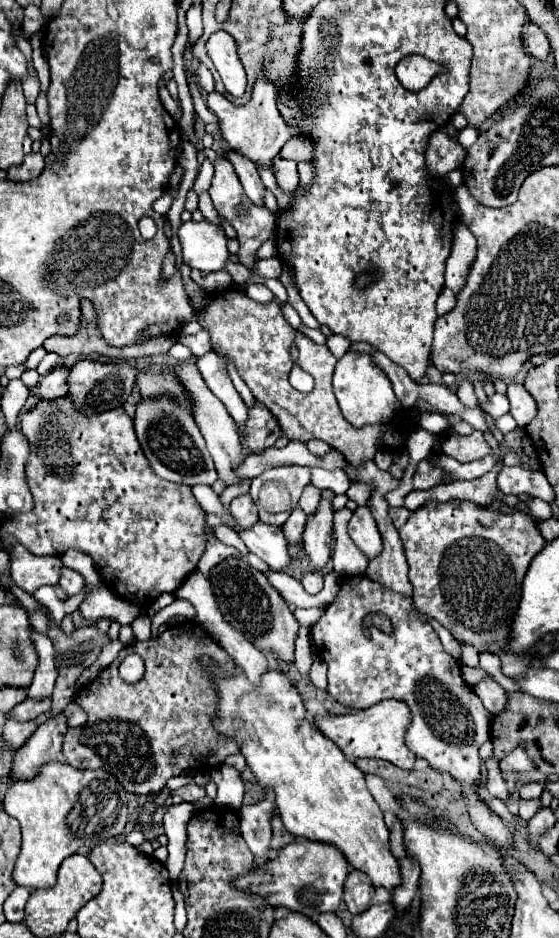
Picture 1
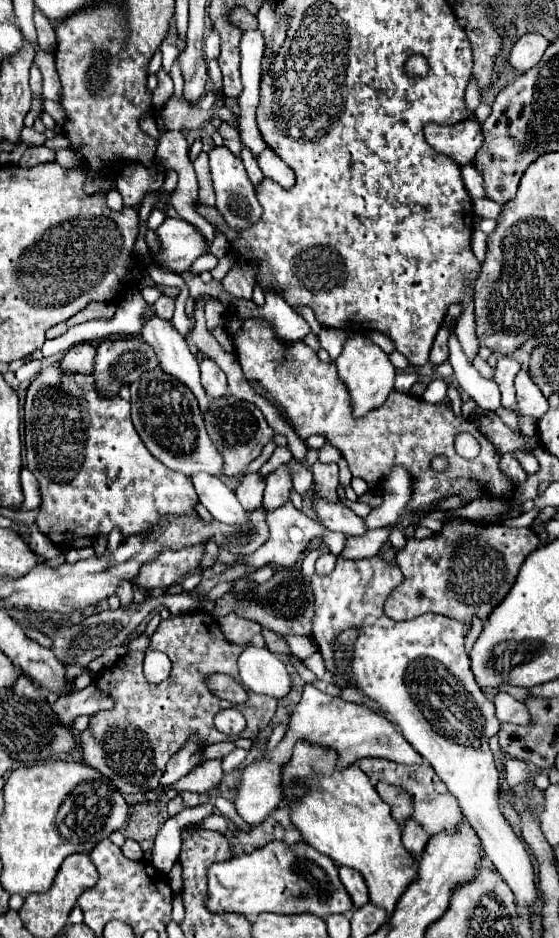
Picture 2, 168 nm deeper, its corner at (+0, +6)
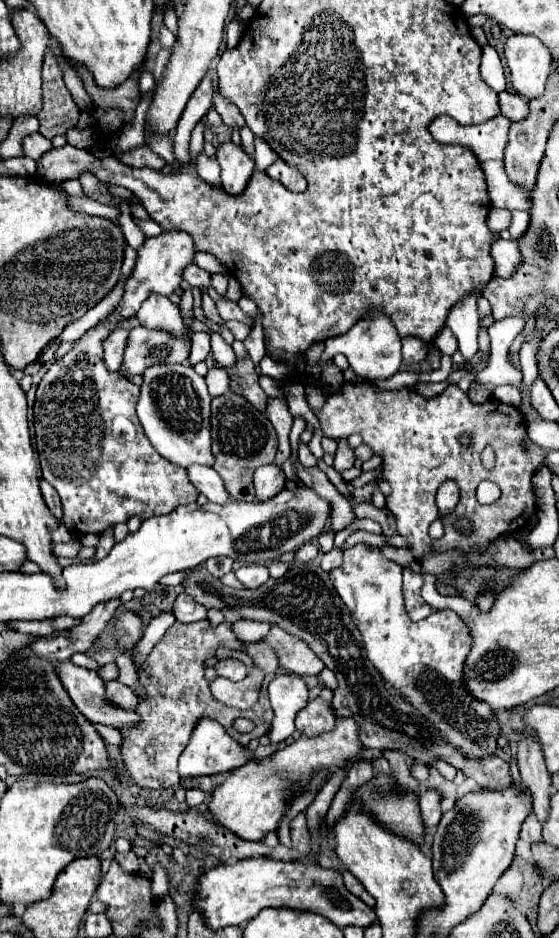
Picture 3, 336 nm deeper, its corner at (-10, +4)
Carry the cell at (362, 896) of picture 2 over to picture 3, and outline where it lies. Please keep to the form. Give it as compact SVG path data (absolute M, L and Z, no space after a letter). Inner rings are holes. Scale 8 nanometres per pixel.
M347 870L343 872L343 882L345 882L345 888L347 888L351 894L355 894L357 898L361 898L367 906L371 906L371 908L375 906L375 898L363 888L363 884L361 884L351 872L347 872Z

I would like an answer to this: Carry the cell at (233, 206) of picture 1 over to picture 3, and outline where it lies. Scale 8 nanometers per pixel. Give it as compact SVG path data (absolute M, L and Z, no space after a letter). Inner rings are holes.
M231 140L217 146L215 158L221 166L221 188L233 196L241 194L255 170L253 158Z

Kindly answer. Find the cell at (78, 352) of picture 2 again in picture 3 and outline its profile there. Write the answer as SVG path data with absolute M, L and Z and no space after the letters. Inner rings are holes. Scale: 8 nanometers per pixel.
M115 328L113 334L105 340L105 366L107 370L115 372L121 368L121 360L123 360L123 354L125 354L125 344L127 344L127 338L129 338L129 330L125 328Z

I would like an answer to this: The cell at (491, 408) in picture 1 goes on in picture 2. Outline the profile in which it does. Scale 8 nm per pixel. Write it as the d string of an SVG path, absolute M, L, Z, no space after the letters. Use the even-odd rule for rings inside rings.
M447 316L445 324L451 328L451 338L449 338L449 362L455 370L455 378L459 382L459 386L463 388L463 392L473 398L477 402L479 408L485 410L497 410L501 406L501 392L499 386L493 380L485 380L475 368L473 364L467 362L465 354L461 352L461 346L453 334L453 318Z

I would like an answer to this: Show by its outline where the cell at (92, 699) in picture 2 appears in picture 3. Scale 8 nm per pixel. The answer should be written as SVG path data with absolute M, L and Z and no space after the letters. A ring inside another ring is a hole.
M113 680L113 682L107 682L107 694L113 698L113 702L121 708L127 708L127 710L135 710L137 704L139 704L139 696L125 684Z

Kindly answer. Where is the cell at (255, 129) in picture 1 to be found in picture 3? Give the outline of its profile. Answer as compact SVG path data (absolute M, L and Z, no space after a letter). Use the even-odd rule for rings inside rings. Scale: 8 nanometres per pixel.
M233 20L226 28L227 48L234 48L239 43L243 35L243 27Z

